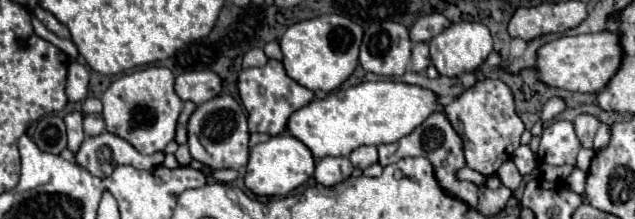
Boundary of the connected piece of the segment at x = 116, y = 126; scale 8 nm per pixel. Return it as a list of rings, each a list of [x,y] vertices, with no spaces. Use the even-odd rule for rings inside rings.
[[[148,67],[114,81],[102,95],[102,117],[106,129],[126,139],[142,155],[164,151],[176,135],[176,121],[184,105],[174,91],[174,79],[174,73],[166,67]]]

